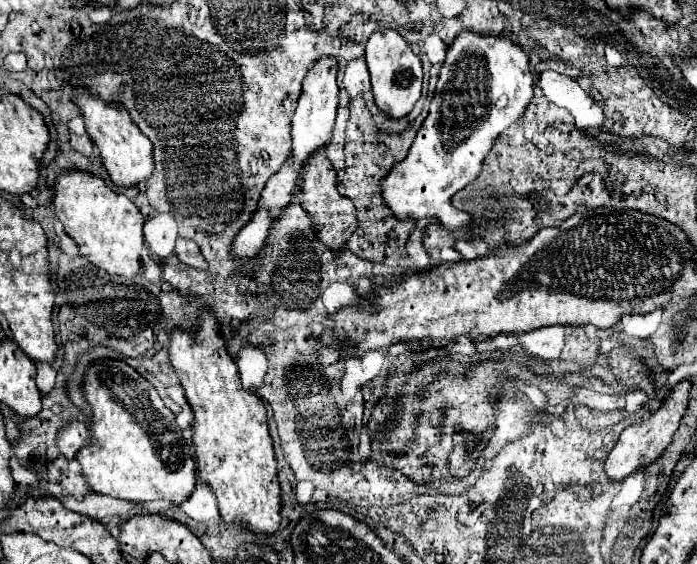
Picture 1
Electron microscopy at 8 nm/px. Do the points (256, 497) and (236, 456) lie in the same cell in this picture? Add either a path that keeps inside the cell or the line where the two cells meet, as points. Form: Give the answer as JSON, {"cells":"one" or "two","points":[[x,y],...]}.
{"cells":"one","points":[[247,479]]}

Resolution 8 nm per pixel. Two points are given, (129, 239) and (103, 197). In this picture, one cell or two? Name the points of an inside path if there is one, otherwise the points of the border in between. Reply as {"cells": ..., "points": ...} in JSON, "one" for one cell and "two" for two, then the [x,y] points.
{"cells":"one","points":[[102,224]]}

